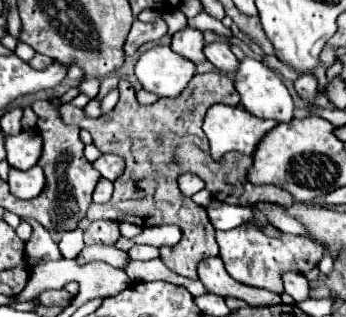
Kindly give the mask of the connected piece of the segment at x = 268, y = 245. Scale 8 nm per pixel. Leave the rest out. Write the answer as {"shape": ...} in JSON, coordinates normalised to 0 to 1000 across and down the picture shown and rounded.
{"shape":[[[691,713],[656,732],[627,732],[627,770],[656,858],[697,896],[766,909],[777,921],[818,921],[812,864],[829,852],[887,858],[910,845],[934,814],[934,776],[910,757],[818,738],[812,751],[772,751],[743,713]]]}

